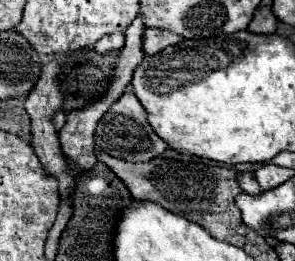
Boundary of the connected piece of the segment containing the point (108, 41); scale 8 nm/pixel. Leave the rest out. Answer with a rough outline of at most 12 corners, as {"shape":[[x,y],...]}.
{"shape":[[123,32],[103,36],[95,44],[99,54],[121,50]]}

